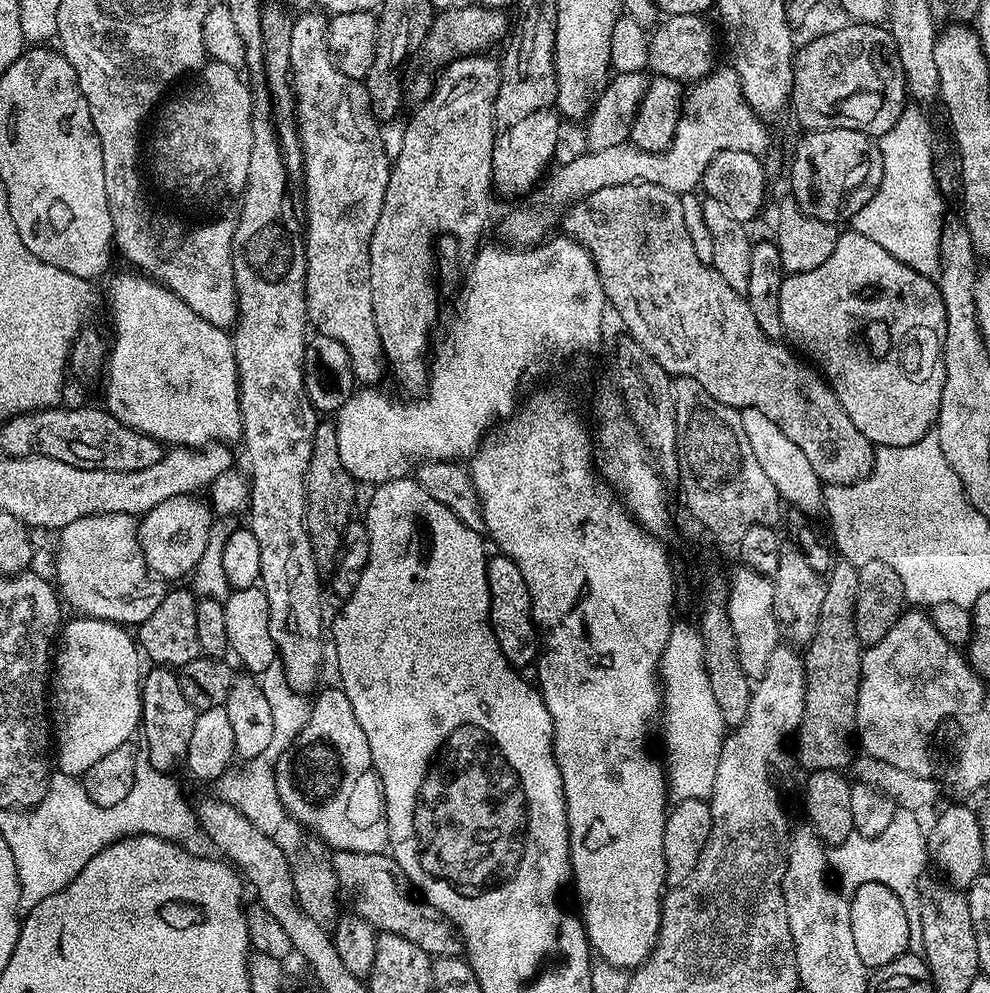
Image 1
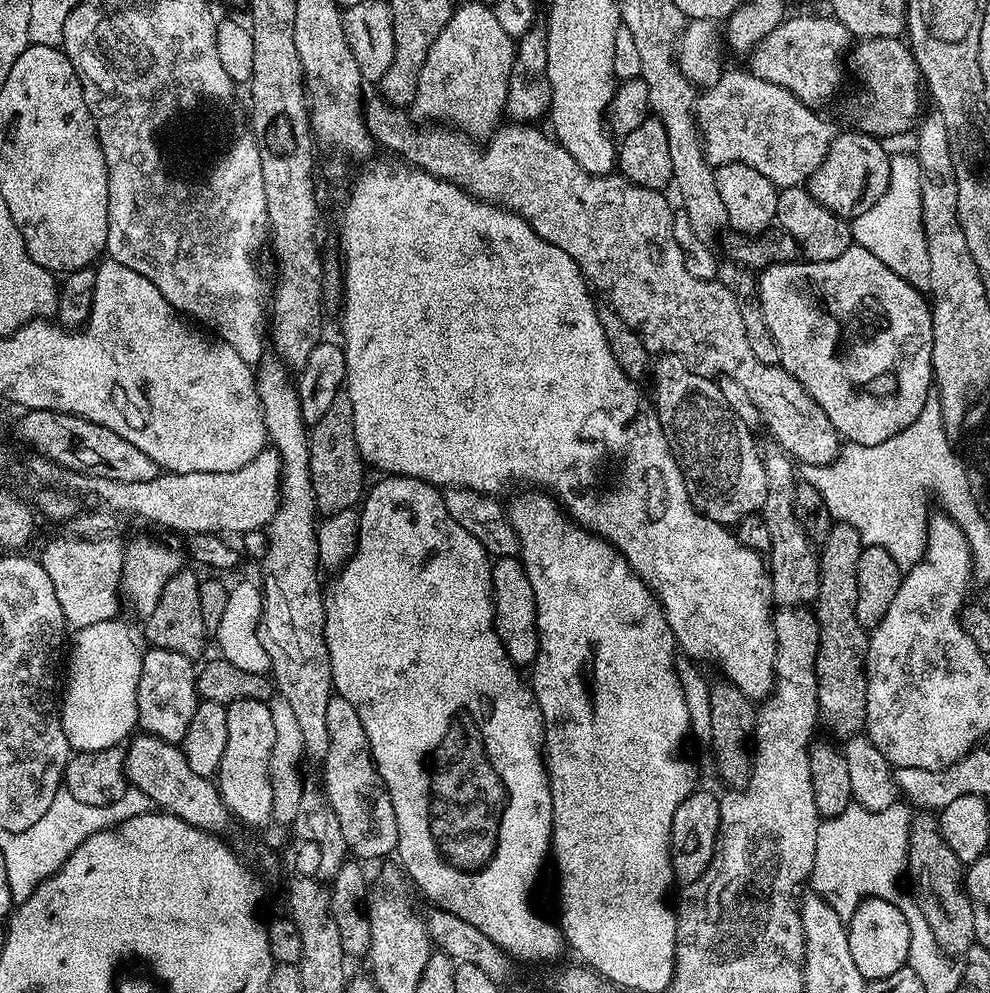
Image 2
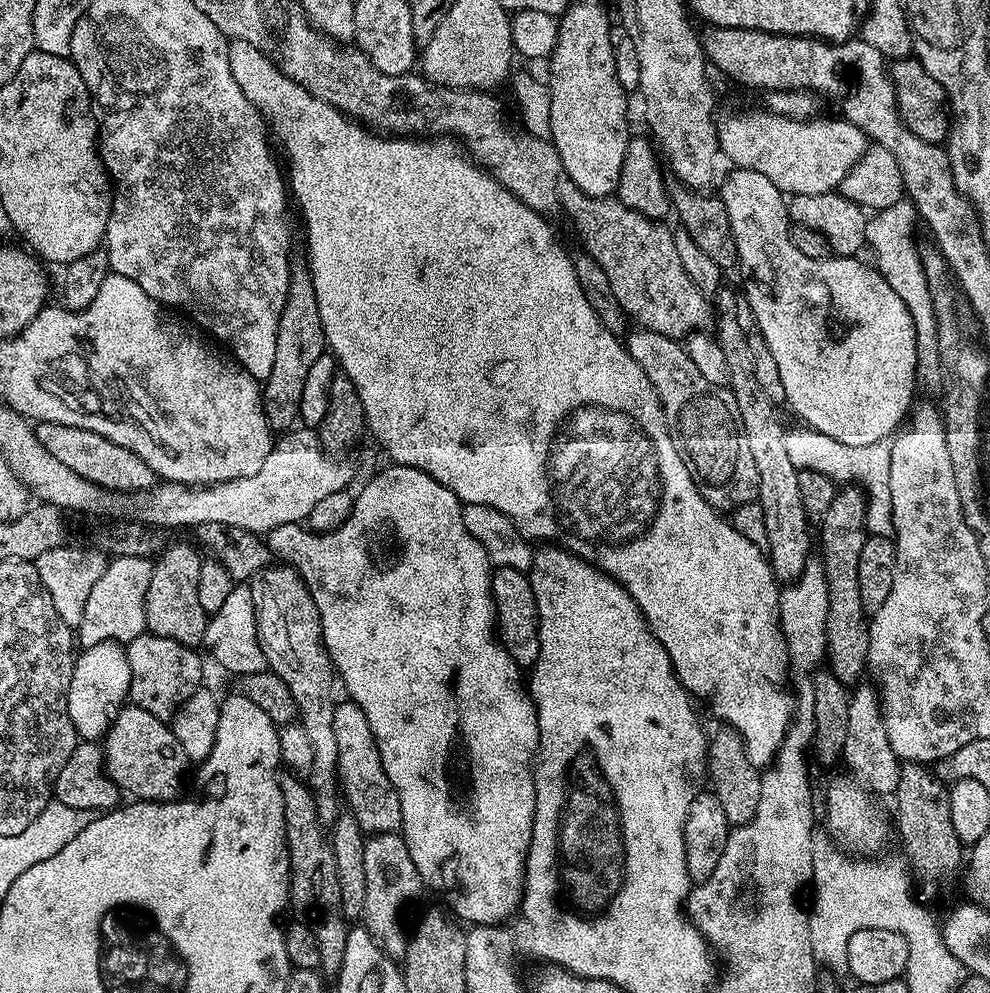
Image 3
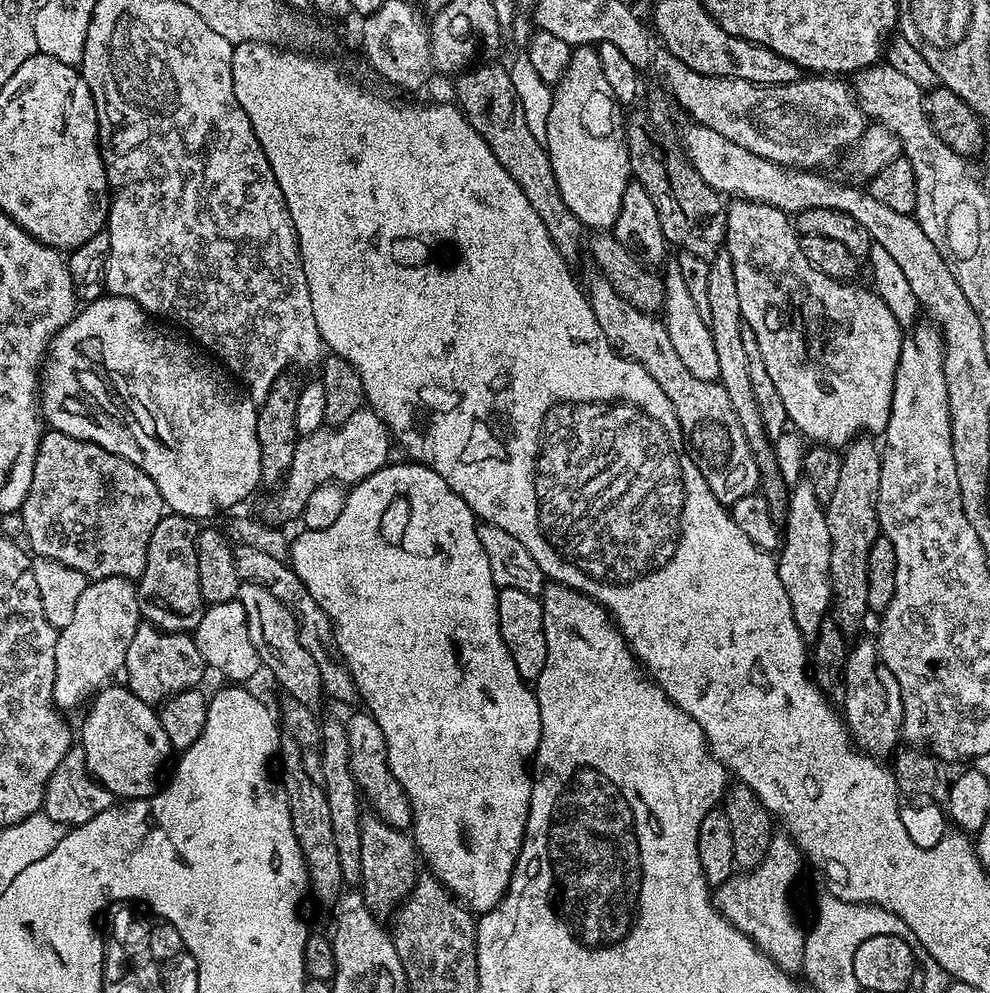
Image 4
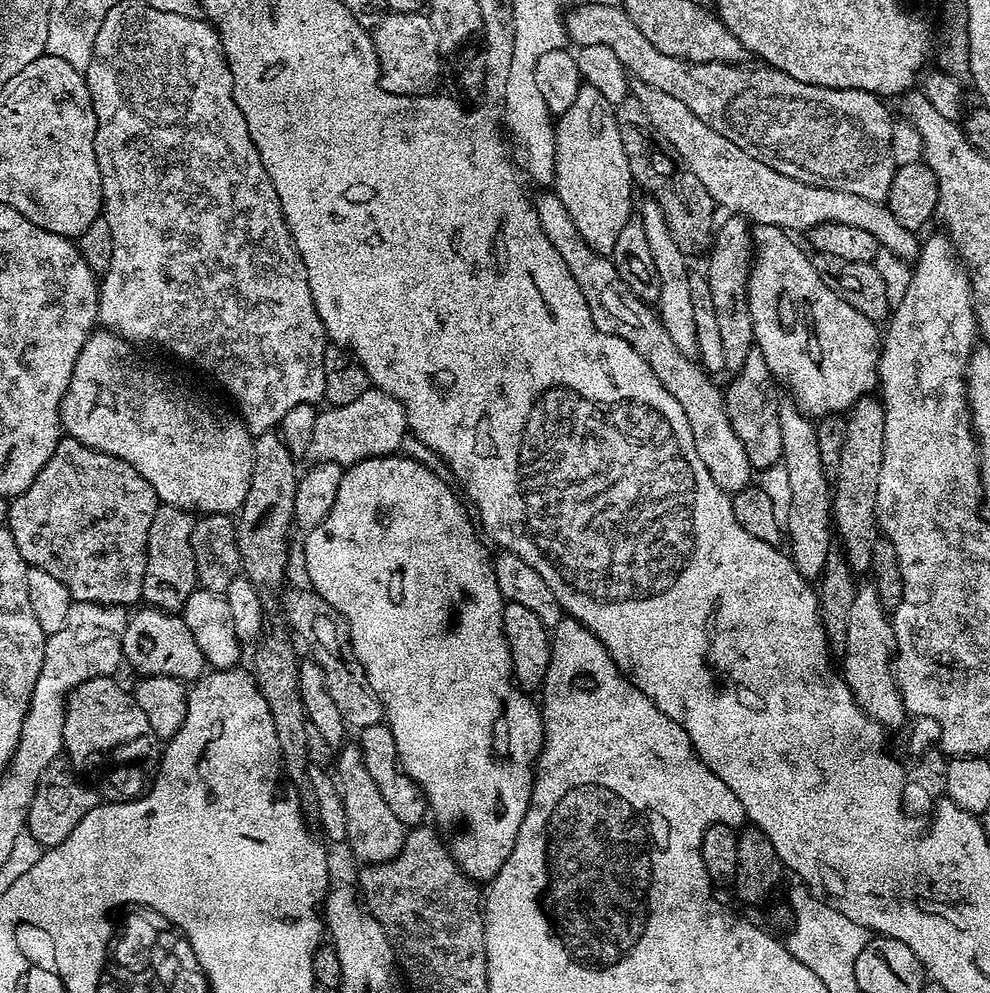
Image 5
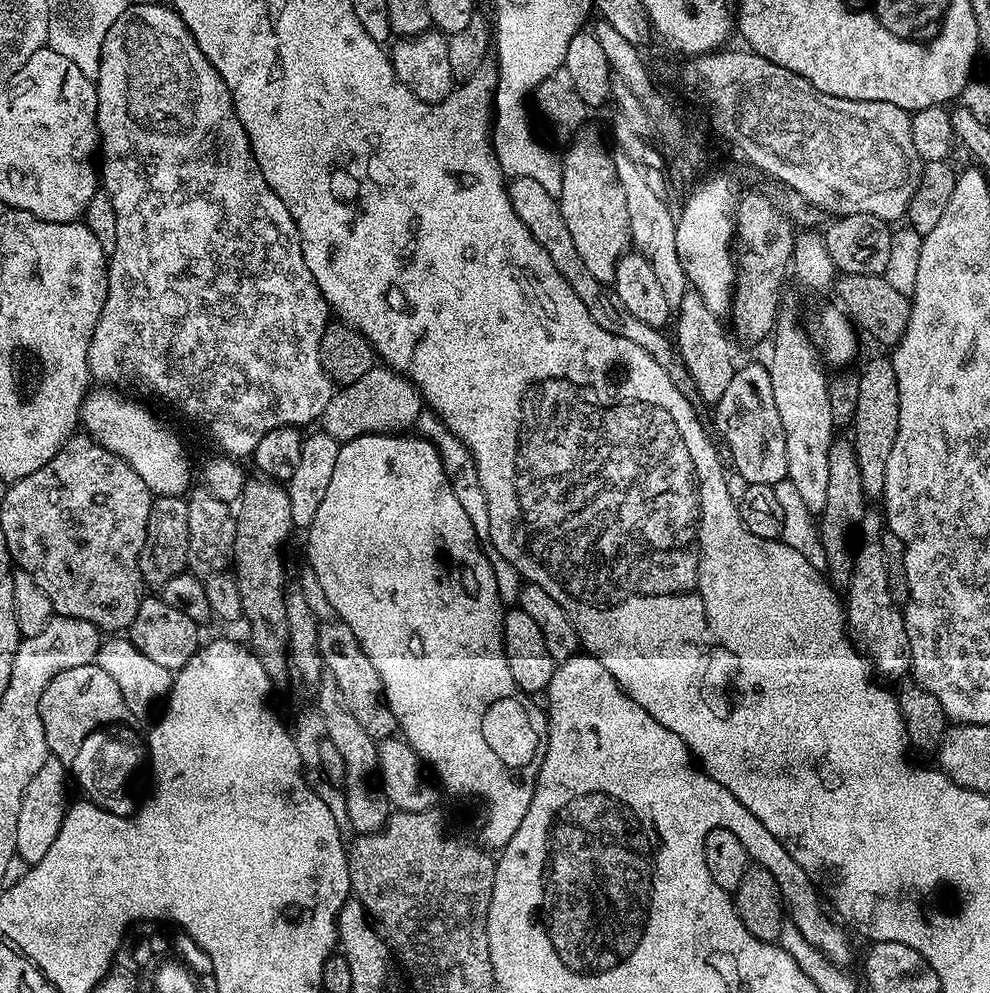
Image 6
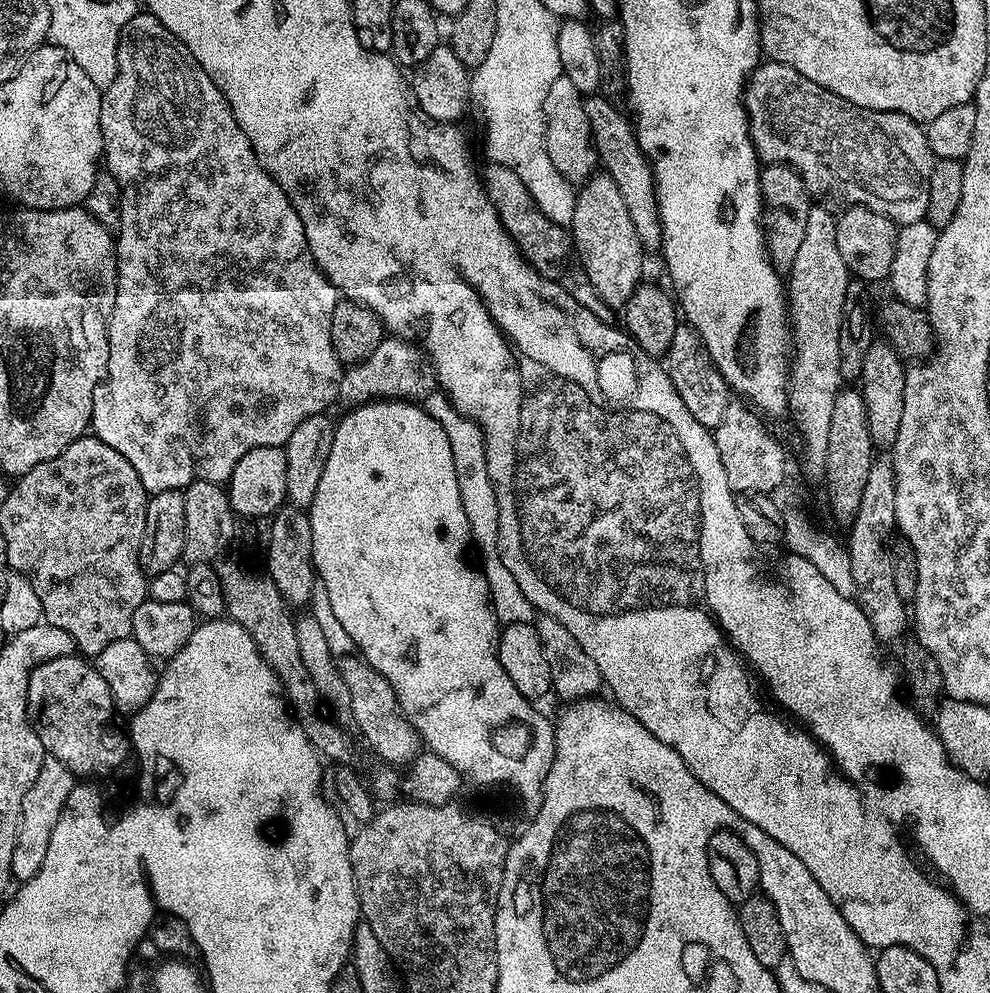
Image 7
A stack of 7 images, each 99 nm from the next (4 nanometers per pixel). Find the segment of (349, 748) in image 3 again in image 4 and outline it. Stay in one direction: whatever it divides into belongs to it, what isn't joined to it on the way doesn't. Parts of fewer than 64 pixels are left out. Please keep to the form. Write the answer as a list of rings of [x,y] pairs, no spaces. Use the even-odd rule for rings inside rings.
[[[359,710],[352,717],[347,717],[348,741],[350,742],[350,766],[356,779],[356,787],[360,789],[363,799],[373,813],[385,820],[391,828],[408,830],[412,827],[412,807],[408,796],[402,790],[398,778],[388,765],[386,738],[382,738],[382,729],[378,722],[364,710]],[[368,799],[368,800],[367,800]]]

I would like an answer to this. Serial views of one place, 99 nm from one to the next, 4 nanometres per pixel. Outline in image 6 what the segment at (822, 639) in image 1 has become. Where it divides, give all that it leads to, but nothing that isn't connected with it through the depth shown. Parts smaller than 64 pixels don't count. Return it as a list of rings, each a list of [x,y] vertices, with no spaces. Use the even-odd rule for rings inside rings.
[[[887,355],[866,361],[858,375],[858,406],[850,425],[850,439],[858,458],[858,474],[865,497],[879,501],[884,495],[886,458],[890,450],[894,450],[894,438],[898,434],[898,380],[894,378],[894,366]]]

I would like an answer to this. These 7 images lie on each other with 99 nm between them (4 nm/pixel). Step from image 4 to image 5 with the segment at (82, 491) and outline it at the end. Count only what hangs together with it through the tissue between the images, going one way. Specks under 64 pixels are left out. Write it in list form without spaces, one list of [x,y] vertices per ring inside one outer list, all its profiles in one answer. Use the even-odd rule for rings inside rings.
[[[65,435],[58,442],[54,454],[50,454],[50,462],[46,462],[46,466],[42,466],[42,470],[38,470],[34,482],[30,482],[28,489],[9,503],[6,527],[28,567],[41,568],[46,570],[46,574],[58,578],[58,582],[62,582],[62,586],[66,586],[66,590],[72,595],[73,601],[81,604],[111,604],[113,606],[132,604],[131,606],[136,606],[142,600],[142,582],[146,574],[150,522],[154,522],[157,507],[158,501],[154,486],[150,486],[150,482],[146,482],[146,478],[142,478],[142,474],[138,470],[134,470],[134,466],[122,462],[122,458],[114,458],[110,454],[94,450],[90,446],[78,442],[74,437]]]

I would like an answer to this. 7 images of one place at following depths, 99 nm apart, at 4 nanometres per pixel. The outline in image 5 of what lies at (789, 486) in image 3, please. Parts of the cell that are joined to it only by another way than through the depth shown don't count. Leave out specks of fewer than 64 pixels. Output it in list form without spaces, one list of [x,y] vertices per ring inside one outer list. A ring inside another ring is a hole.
[[[728,214],[725,217],[725,220],[723,217],[719,221],[712,237],[712,246],[706,253],[706,275],[710,282],[710,298],[714,301],[714,314],[718,318],[718,330],[726,357],[724,366],[729,373],[735,374],[742,362],[746,362],[746,354],[750,354],[756,343],[754,322],[748,305],[748,275],[754,255],[753,225],[747,216]]]

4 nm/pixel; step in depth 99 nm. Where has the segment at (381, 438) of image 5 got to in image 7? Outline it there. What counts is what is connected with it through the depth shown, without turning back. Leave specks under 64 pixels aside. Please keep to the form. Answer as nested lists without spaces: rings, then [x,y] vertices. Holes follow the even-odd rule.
[[[389,335],[378,346],[374,346],[374,352],[360,364],[353,364],[343,369],[340,377],[339,399],[345,400],[345,405],[355,406],[367,404],[369,400],[411,400],[423,402],[432,392],[437,391],[436,372],[432,368],[429,357],[424,355],[423,348],[411,340],[401,340],[398,336]]]

